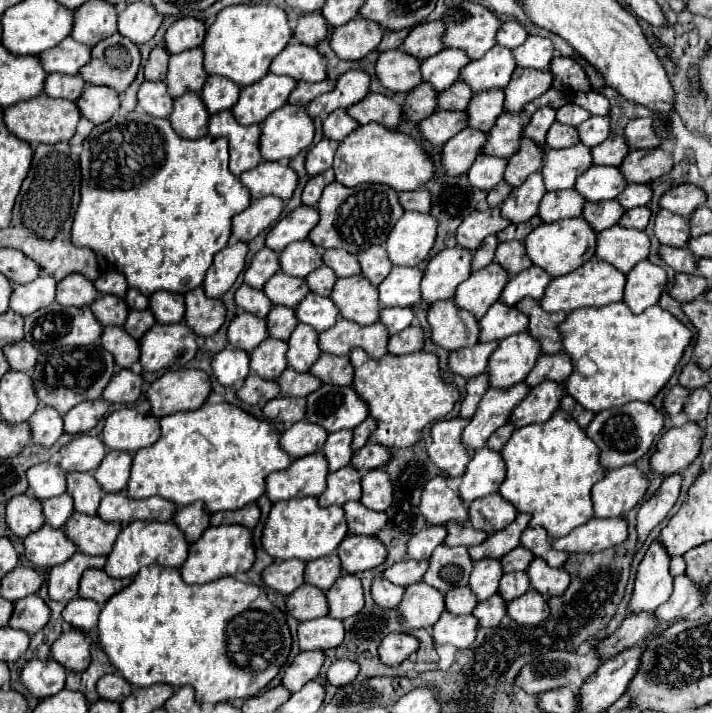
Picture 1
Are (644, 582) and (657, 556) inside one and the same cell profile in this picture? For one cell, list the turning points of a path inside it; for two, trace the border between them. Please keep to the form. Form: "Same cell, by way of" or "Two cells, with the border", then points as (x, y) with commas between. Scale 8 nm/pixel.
Same cell, by way of (653, 574)

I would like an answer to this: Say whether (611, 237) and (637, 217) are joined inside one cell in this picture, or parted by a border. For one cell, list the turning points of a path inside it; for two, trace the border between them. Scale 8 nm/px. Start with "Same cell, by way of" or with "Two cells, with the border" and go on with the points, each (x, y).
Two cells, with the border (619, 225), (625, 226), (626, 228), (635, 228), (644, 231)

